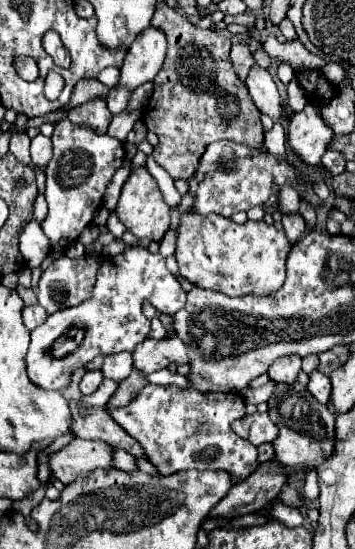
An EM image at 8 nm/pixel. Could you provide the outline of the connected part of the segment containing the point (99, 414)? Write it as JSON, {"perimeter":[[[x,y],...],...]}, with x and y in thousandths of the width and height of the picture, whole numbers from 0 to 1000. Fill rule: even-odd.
{"perimeter":[[[223,670],[206,681],[206,714],[172,714],[194,729],[206,750],[206,787],[217,787],[223,798],[290,801],[301,809],[318,809],[318,816],[346,816],[380,834],[414,838],[397,809],[386,809],[386,801],[375,801],[346,780],[335,780],[324,765],[307,765],[296,743],[217,743],[217,703],[239,678],[239,670]]]}

